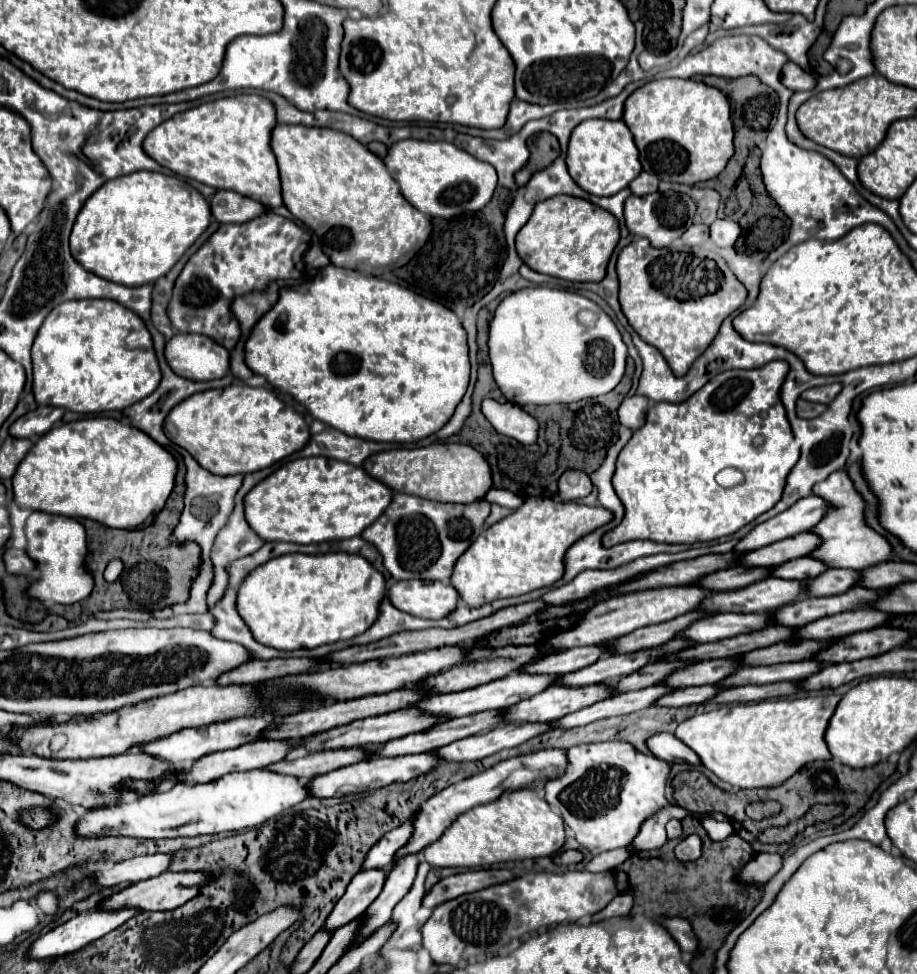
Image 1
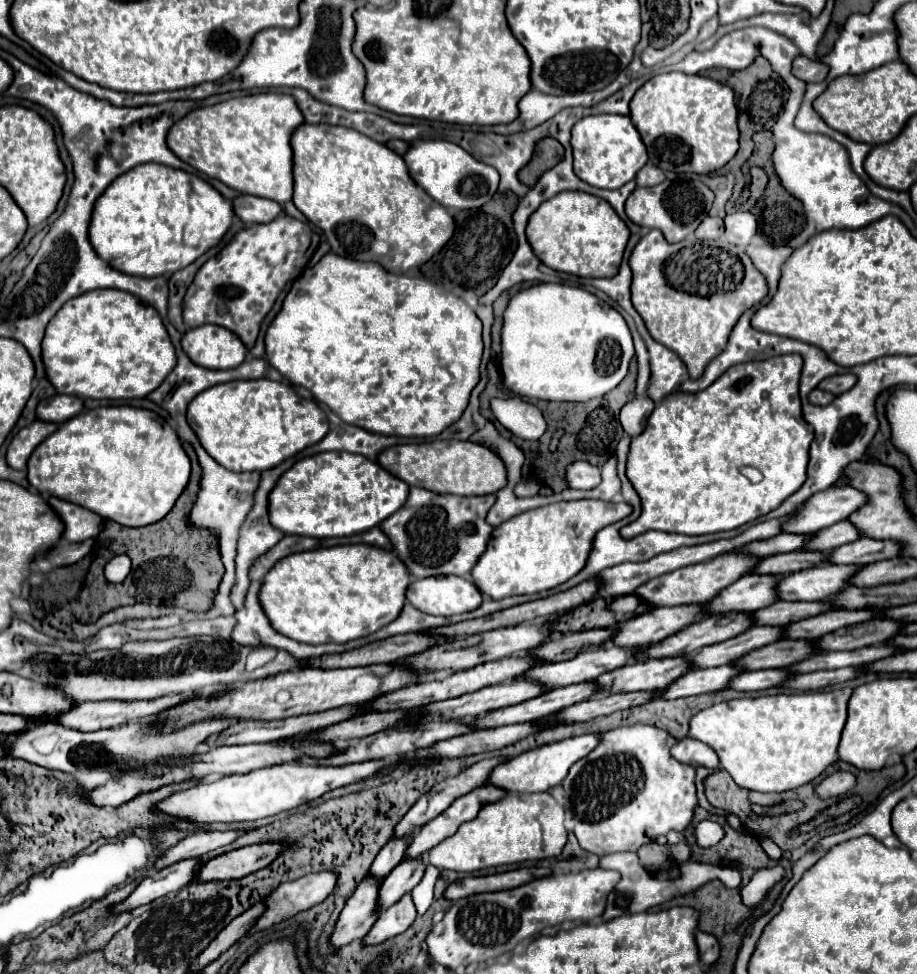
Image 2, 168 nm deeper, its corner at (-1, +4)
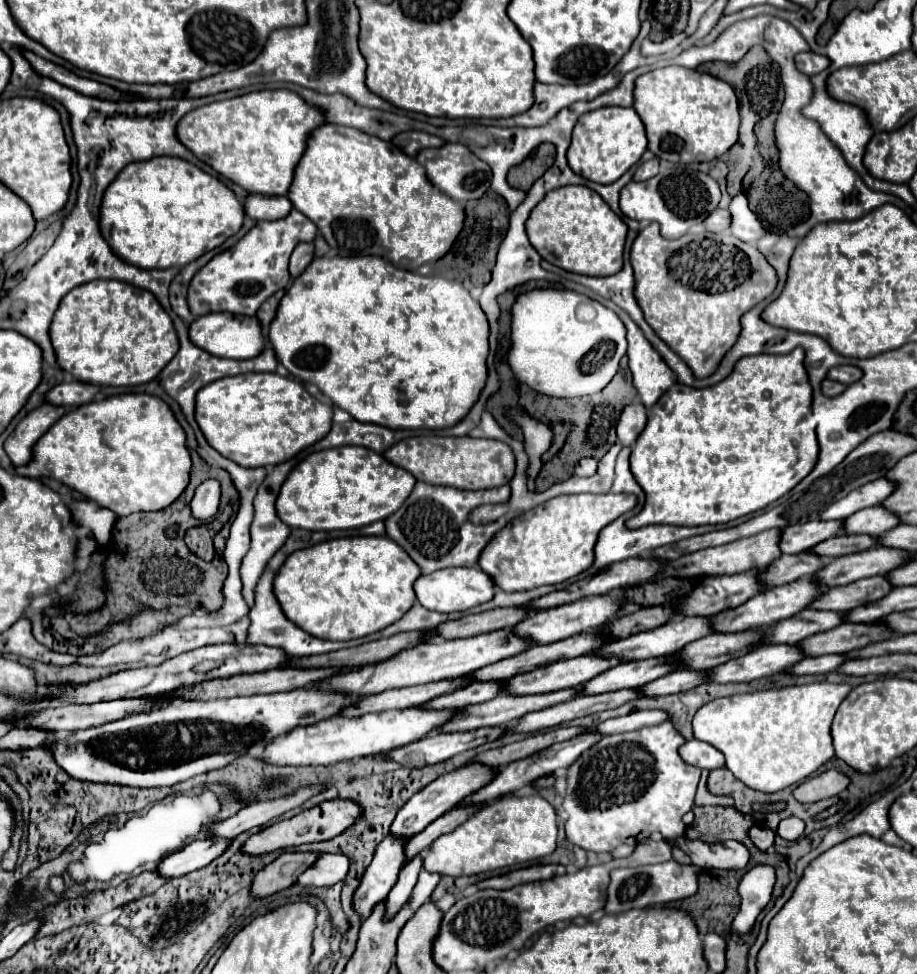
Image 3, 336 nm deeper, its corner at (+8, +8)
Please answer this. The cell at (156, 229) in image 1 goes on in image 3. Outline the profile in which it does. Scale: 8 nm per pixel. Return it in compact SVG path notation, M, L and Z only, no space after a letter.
M153 157L127 165L107 187L101 231L111 249L141 269L185 267L235 235L245 221L243 203L217 177L179 157Z

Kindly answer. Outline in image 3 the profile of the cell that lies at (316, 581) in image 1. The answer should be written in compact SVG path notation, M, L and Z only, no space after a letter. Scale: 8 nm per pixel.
M385 535L345 537L317 543L313 547L291 553L275 577L273 589L285 615L303 631L319 639L347 641L367 637L399 621L415 603L413 583L419 575L419 565L393 539Z

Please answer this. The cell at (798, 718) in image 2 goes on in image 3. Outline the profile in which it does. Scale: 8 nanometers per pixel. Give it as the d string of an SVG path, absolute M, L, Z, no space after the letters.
M811 683L811 685L772 688L769 691L713 699L711 703L703 705L695 713L693 731L699 741L705 741L717 747L725 755L727 769L739 781L743 781L751 789L757 789L763 793L775 793L789 785L801 783L833 757L833 745L831 745L831 735L829 735L831 721L837 707L851 693L851 689L853 689L851 685Z

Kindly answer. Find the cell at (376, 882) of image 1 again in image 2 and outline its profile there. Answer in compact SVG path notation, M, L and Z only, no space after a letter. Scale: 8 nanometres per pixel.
M392 839L390 843L386 843L380 849L380 853L376 855L368 875L382 881L384 875L388 875L388 871L392 871L392 867L396 867L396 863L400 863L406 847L408 847L408 839Z

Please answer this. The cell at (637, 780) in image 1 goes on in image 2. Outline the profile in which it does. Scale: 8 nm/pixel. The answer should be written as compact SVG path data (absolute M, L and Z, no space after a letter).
M632 725L618 727L614 731L602 733L600 743L584 759L576 761L562 781L566 809L576 821L574 835L582 849L600 855L616 851L636 851L638 847L654 841L654 833L666 835L670 829L684 831L692 819L696 807L696 787L694 787L694 767L676 761L670 755L670 747L676 743L666 731L652 725Z

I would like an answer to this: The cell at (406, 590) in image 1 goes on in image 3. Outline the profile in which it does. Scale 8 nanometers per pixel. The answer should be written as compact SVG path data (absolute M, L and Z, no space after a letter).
M449 567L449 569L435 571L433 575L421 575L415 581L415 595L417 595L417 601L431 611L439 611L439 613L467 611L475 605L481 605L493 599L495 581L477 567Z

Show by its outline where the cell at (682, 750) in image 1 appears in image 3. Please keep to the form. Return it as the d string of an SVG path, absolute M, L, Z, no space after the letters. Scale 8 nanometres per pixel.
M693 739L693 741L687 741L685 745L681 745L679 755L681 755L681 759L683 759L685 763L695 765L695 767L699 767L699 769L713 771L713 769L725 767L723 753L721 753L719 749L707 745L705 741L699 741L699 739Z

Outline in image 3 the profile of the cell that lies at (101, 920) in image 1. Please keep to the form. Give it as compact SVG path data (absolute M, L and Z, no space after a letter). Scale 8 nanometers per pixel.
M201 839L201 841L191 841L183 849L167 855L157 871L165 877L181 877L185 873L197 871L205 865L209 865L213 859L217 859L233 839Z

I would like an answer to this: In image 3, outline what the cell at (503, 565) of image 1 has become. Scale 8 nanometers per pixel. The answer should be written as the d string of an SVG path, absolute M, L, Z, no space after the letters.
M581 493L553 497L509 521L491 539L491 543L487 543L483 555L479 557L479 565L505 591L527 591L541 585L563 583L593 565L593 549L599 531L623 513L631 511L635 505L637 497L629 493Z

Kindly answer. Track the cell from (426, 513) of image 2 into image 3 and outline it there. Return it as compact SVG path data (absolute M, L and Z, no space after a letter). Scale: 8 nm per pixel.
M417 481L413 493L399 507L399 511L385 519L387 535L409 553L409 557L421 567L423 575L445 567L477 567L483 547L497 531L503 529L503 525L507 525L507 517L501 517L487 525L475 525L469 521L469 513L485 503L507 503L509 497L509 485L497 489L468 491Z

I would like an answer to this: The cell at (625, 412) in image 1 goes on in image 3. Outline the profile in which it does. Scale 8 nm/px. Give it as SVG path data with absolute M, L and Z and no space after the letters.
M631 403L623 409L619 423L617 423L617 439L625 445L631 447L637 437L641 435L641 431L647 425L647 409L641 403Z

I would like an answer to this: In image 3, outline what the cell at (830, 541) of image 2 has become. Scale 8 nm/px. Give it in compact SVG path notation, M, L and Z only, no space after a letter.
M883 505L877 507L867 507L857 513L853 513L845 521L845 533L867 533L867 535L883 535L885 531L901 525L901 519L887 511Z

